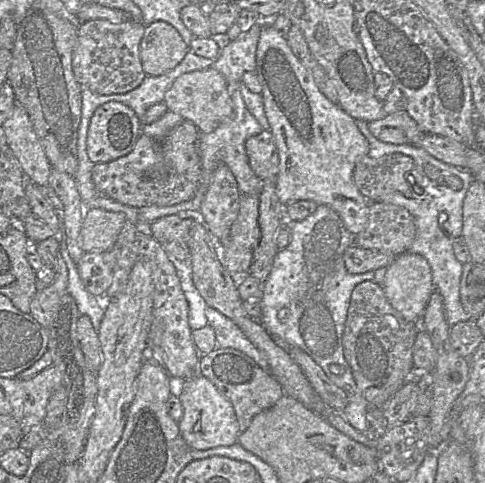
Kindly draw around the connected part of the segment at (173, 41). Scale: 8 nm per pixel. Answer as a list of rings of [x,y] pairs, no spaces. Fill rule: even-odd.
[[[155,21],[145,26],[140,41],[140,61],[146,75],[160,76],[174,69],[189,46],[169,23]]]

